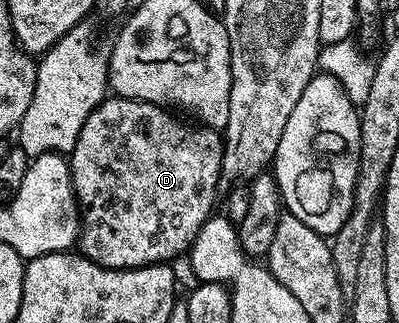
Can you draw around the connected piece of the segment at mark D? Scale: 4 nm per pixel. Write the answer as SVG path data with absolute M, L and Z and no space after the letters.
M111 95L92 111L86 124L81 127L75 148L69 153L69 164L84 223L81 235L81 246L83 245L81 253L95 264L103 265L106 269L138 269L141 265L170 262L172 260L170 257L175 257L178 253L186 254L190 250L200 226L207 221L208 217L212 216L214 209L211 208L215 205L215 184L219 181L219 172L222 174L225 169L224 138L214 129L196 127L194 124L186 125L185 122L178 121L174 116L178 117L162 105L154 105L148 101L136 101L133 97Z

